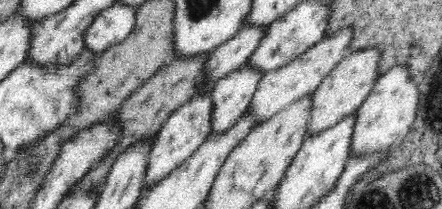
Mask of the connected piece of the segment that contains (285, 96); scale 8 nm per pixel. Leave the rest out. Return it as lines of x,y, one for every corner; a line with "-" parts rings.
351,28
341,29
333,37
323,37
317,44
313,44
305,53
299,55
287,65
276,70
271,70
263,74
256,85
255,93
252,95
248,111
254,123
261,124
267,119
271,119
275,114
312,93
319,87
323,78
327,77
332,69
349,52
348,45
352,38

